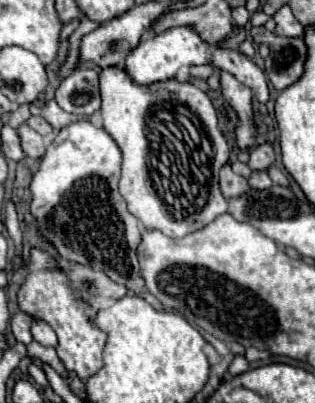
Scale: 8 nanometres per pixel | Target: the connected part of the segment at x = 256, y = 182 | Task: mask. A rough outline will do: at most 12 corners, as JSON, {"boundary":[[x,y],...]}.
{"boundary":[[254,171],[248,183],[252,189],[268,189],[272,181],[266,171]]}

